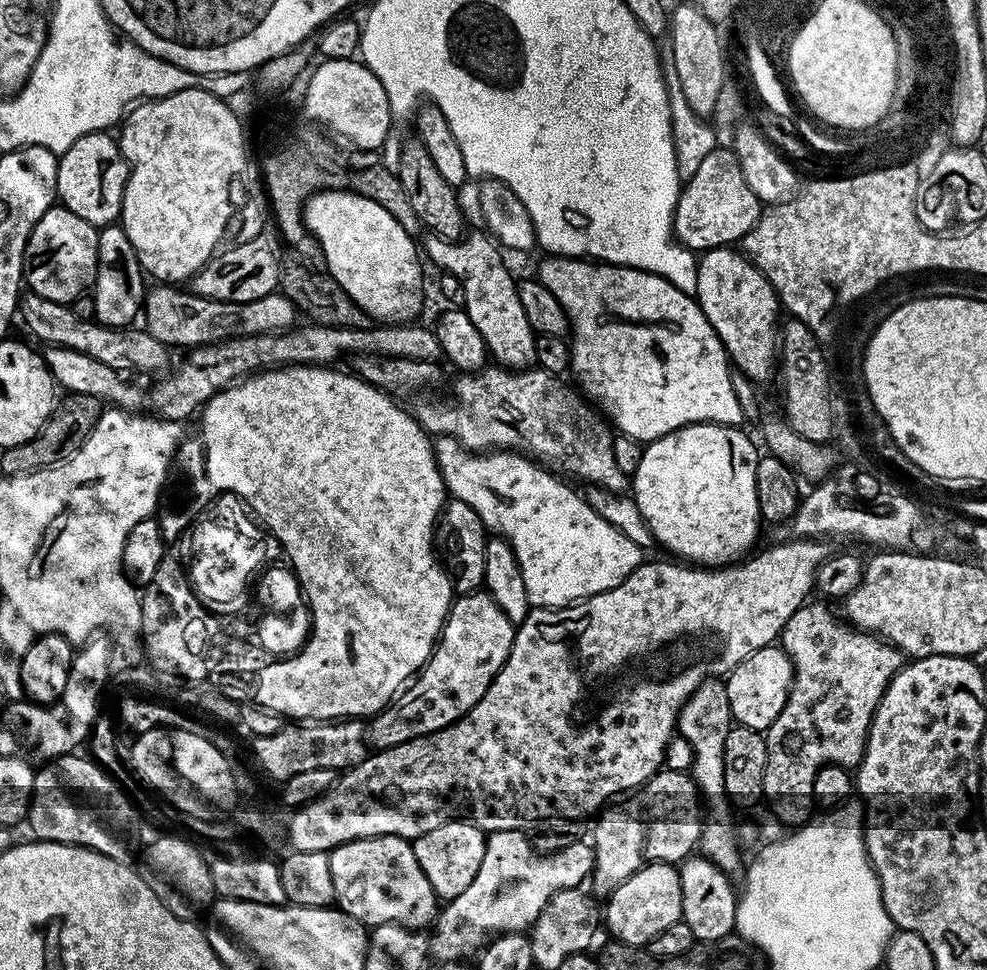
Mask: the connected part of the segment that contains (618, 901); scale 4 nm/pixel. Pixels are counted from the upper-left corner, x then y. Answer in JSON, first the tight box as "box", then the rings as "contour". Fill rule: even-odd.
{"box":[602,862,682,946],"contour":[[[648,862],[638,869],[626,882],[619,884],[607,897],[608,905],[603,905],[602,920],[622,944],[646,946],[666,926],[674,926],[681,920],[682,886],[679,871],[673,865],[663,862]]]}

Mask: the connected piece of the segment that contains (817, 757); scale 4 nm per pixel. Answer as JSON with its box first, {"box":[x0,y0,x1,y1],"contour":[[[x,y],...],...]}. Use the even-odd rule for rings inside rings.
{"box":[764,603,906,826],"contour":[[[812,603],[802,605],[790,618],[790,622],[786,622],[778,637],[784,653],[792,660],[792,689],[788,691],[786,706],[782,706],[782,714],[778,714],[778,718],[774,718],[774,722],[766,730],[768,761],[764,800],[782,823],[792,824],[791,826],[809,823],[814,812],[814,780],[821,768],[828,765],[859,765],[868,741],[872,715],[889,682],[906,663],[906,657],[899,648],[849,626],[843,619],[836,620],[835,614],[826,605]]]}

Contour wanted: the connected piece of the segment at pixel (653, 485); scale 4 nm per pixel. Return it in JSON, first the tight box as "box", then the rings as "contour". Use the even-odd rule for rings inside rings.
{"box":[630,424,762,568],"contour":[[[687,424],[645,447],[642,462],[638,462],[638,470],[630,477],[630,492],[638,510],[642,510],[642,518],[646,518],[657,545],[661,549],[669,548],[676,555],[673,557],[719,568],[731,565],[737,558],[747,557],[757,547],[756,535],[760,532],[762,521],[756,467],[761,453],[756,452],[751,438],[740,431],[744,430],[727,424]]]}

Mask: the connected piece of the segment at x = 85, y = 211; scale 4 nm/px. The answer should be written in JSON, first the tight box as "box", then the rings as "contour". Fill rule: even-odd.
{"box":[56,131,130,226],"contour":[[[107,131],[91,132],[74,142],[70,150],[58,160],[56,194],[59,203],[78,218],[97,226],[107,226],[120,220],[120,208],[124,205],[124,187],[128,181],[130,165],[120,152],[119,143],[108,137]]]}

